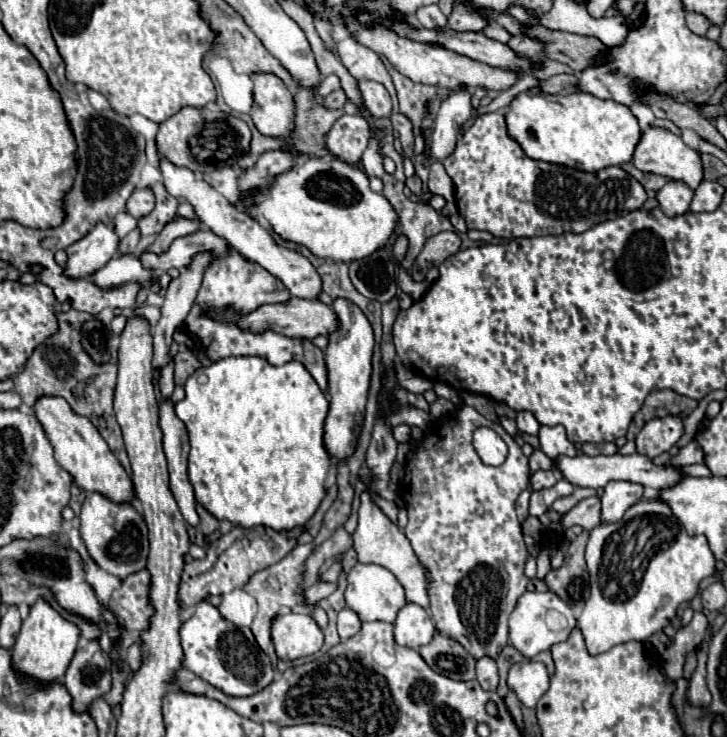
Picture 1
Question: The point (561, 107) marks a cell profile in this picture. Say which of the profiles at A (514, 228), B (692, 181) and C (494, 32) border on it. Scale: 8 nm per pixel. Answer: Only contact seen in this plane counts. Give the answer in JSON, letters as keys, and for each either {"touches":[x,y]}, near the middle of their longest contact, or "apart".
{"A":{"touches":[546,161]},"B":{"touches":[636,145]},"C":"apart"}

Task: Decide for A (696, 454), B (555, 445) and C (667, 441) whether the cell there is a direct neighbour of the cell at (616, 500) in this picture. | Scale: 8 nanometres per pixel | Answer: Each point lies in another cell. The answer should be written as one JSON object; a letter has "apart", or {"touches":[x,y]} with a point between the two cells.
{"A":"apart","B":"apart","C":"apart"}

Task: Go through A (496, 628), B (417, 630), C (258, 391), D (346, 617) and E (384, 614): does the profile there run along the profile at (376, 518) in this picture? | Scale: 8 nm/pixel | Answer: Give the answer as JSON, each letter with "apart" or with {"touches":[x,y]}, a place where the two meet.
{"A":{"touches":[420,564]},"B":{"touches":[418,604]},"C":"apart","D":"apart","E":{"touches":[391,573]}}

